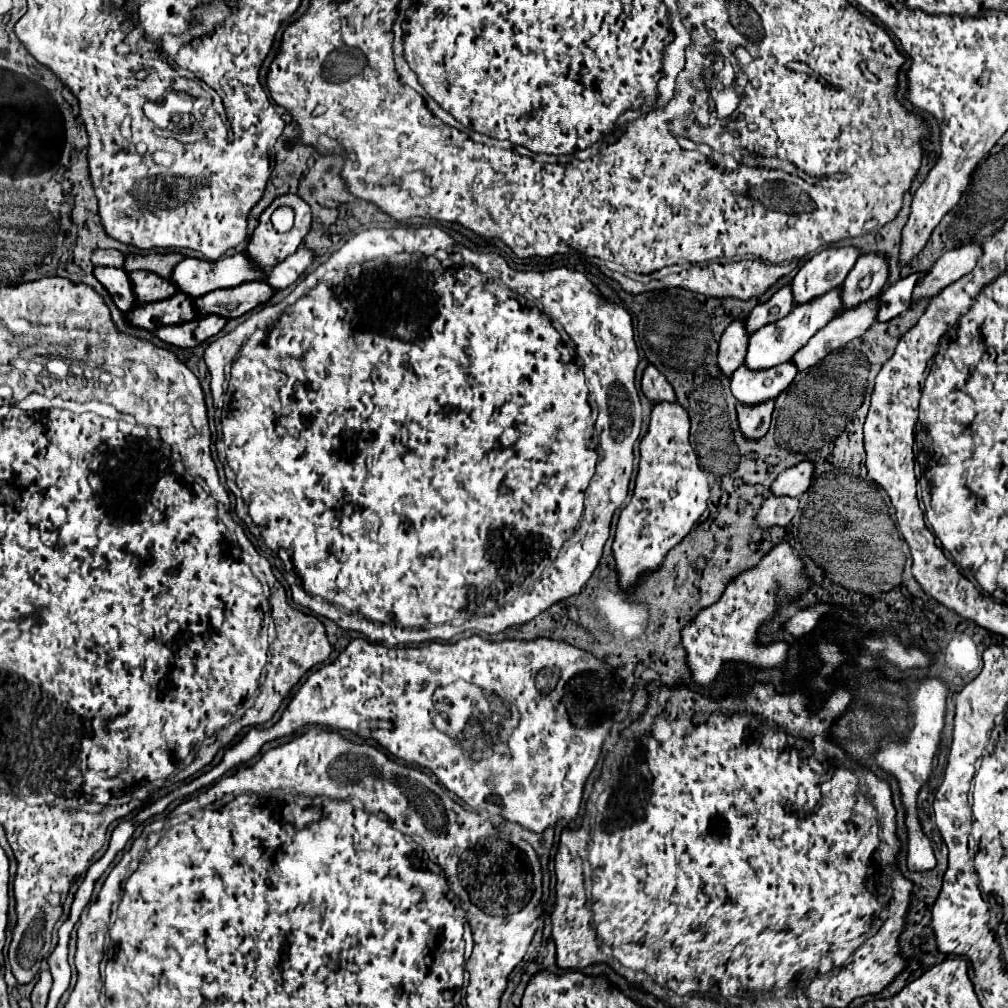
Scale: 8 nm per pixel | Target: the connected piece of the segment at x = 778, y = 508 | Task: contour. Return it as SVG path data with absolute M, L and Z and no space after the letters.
M769 496L759 514L757 514L757 522L761 528L769 528L773 524L779 526L789 526L791 518L801 510L799 498L791 498L791 496Z

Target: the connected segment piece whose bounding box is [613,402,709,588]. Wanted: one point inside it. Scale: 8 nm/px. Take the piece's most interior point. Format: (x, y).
(671, 491)

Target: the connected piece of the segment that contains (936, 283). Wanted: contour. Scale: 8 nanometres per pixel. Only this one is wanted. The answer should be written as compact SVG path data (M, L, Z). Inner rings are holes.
M983 240L975 242L975 244L961 244L959 248L945 252L935 262L931 272L923 280L919 280L919 284L913 290L913 300L921 298L921 296L933 298L945 286L949 286L951 282L969 274L973 270L973 266L977 264L981 252L983 252Z

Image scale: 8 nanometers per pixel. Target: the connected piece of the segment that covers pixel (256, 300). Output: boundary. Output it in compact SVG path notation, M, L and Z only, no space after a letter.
M255 280L255 282L239 284L235 288L215 290L215 292L209 292L207 296L195 298L195 308L197 308L199 316L219 314L225 318L237 318L237 316L243 316L245 312L265 304L273 294L275 292L271 292L271 288L267 288L267 284L263 284L261 280Z

